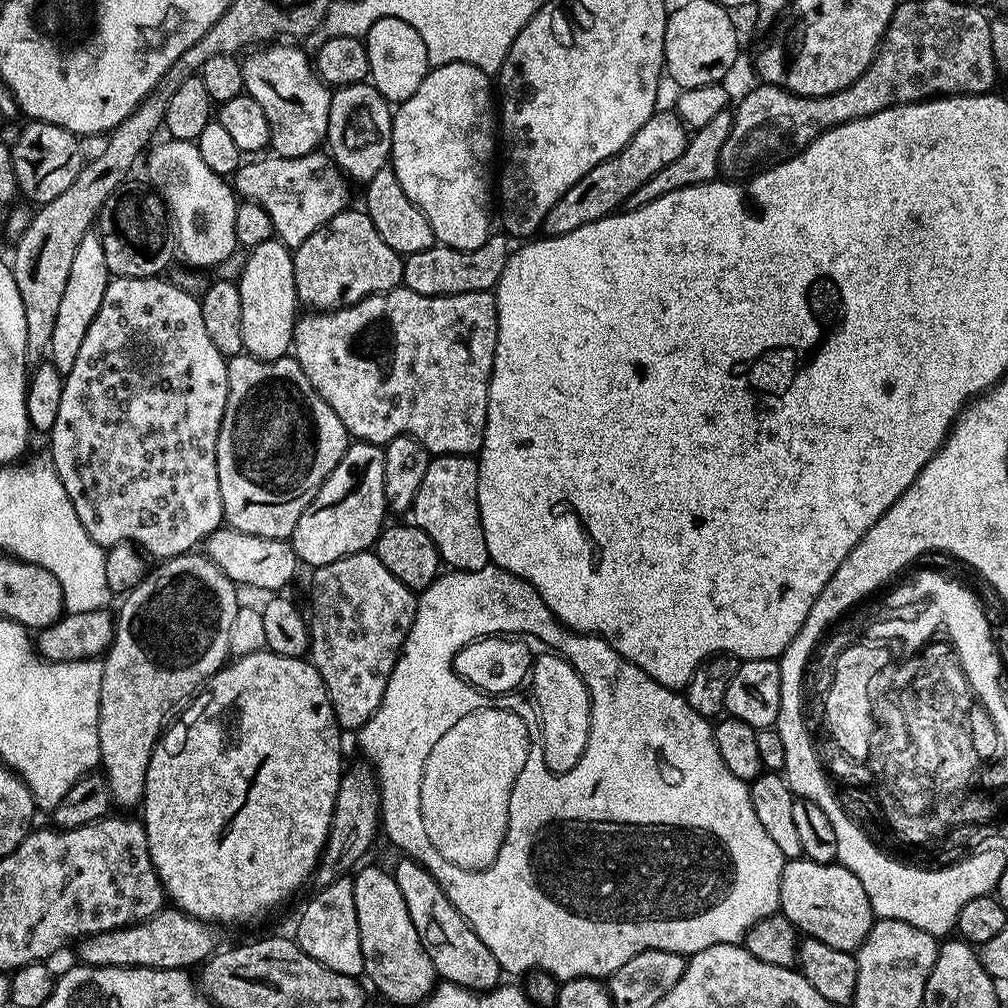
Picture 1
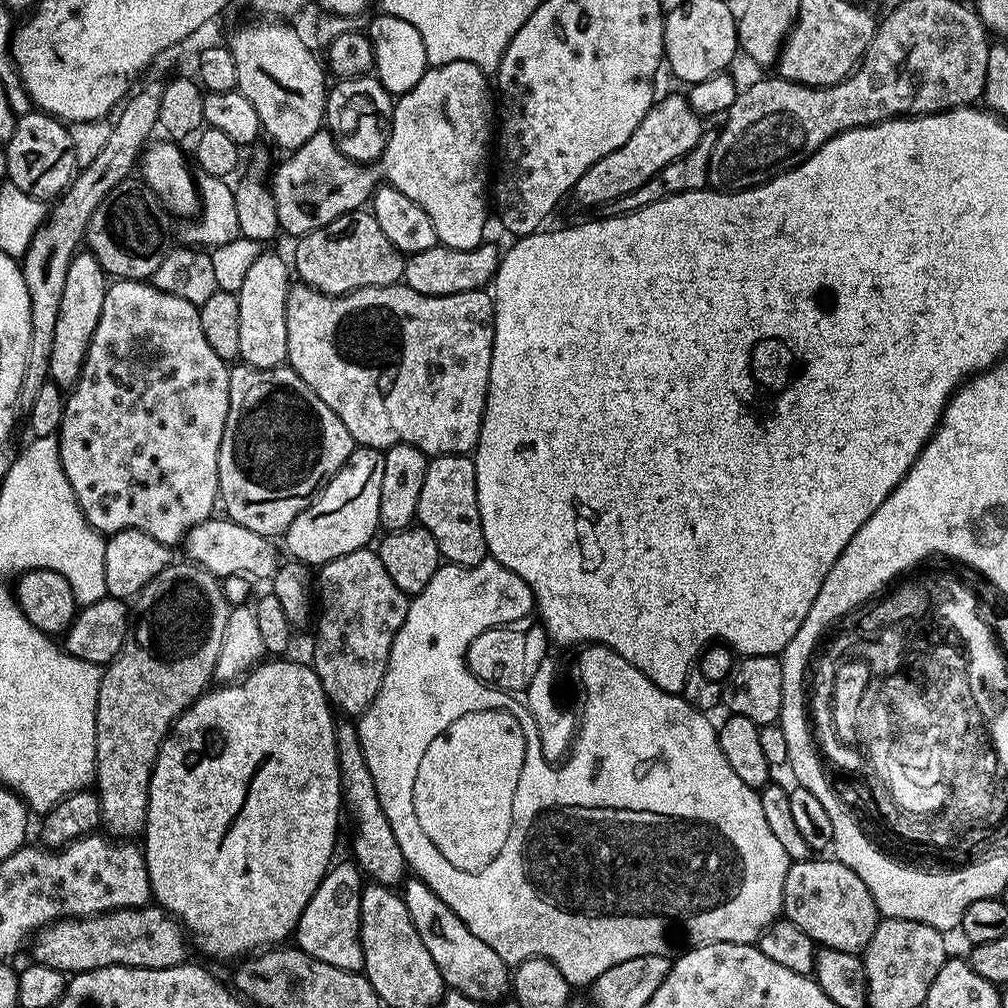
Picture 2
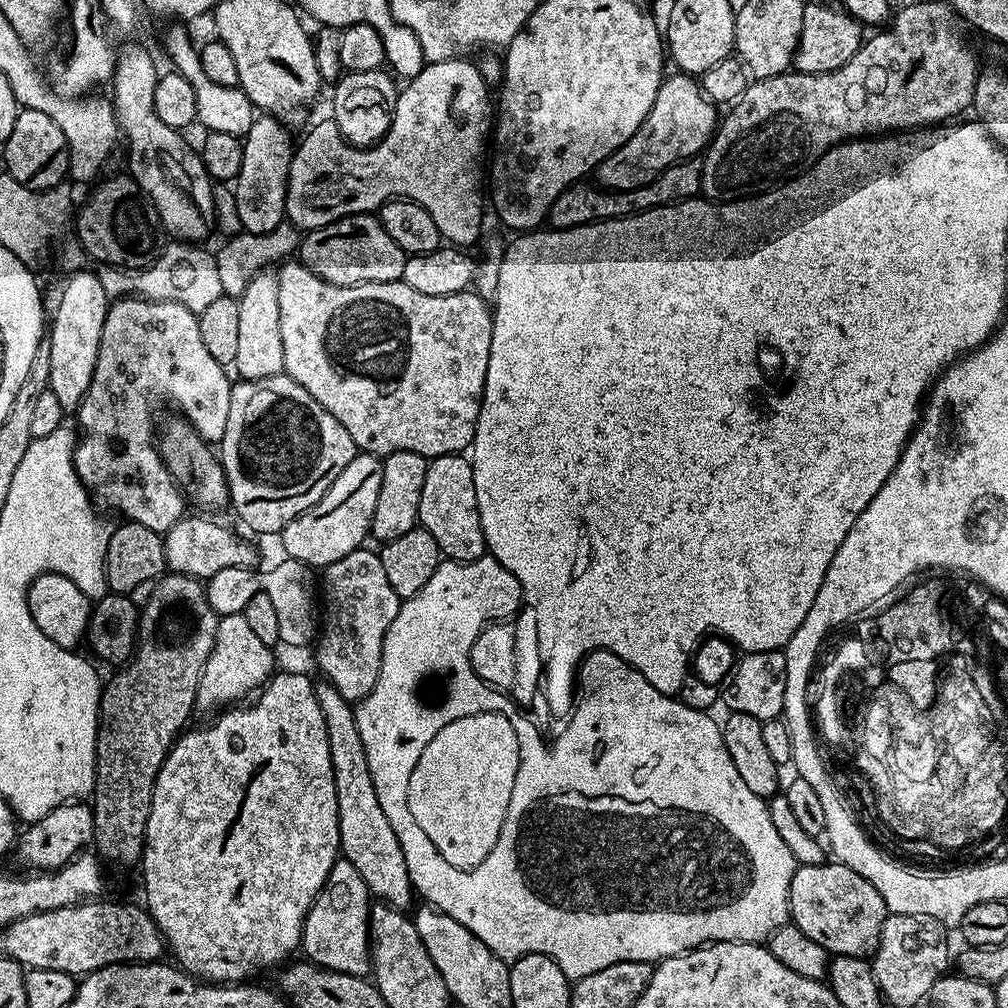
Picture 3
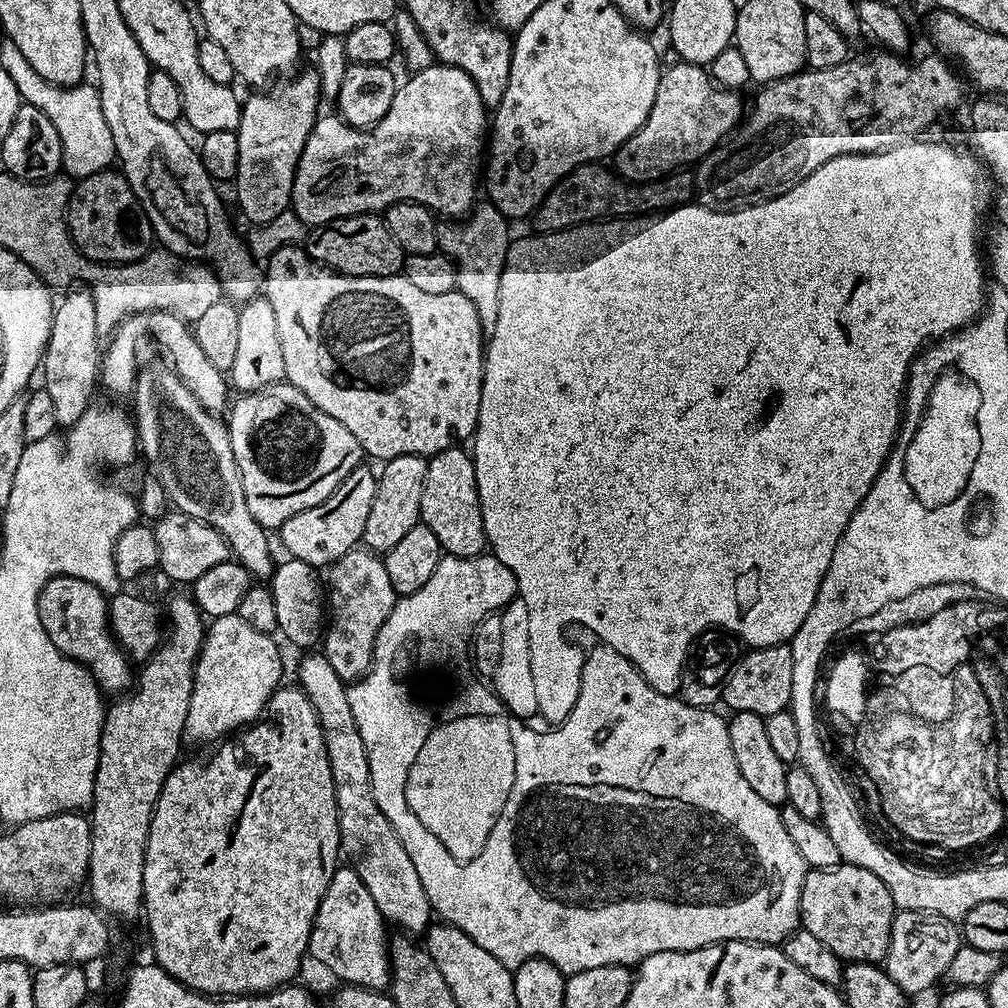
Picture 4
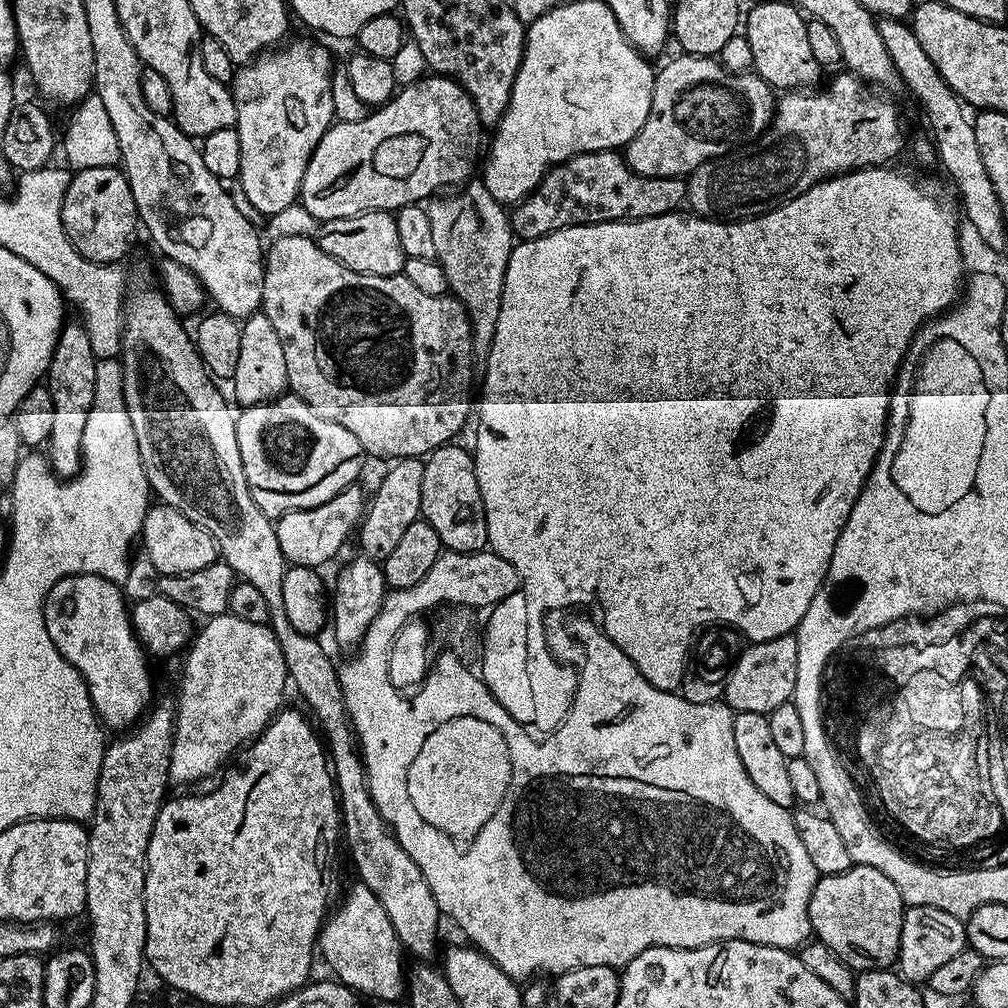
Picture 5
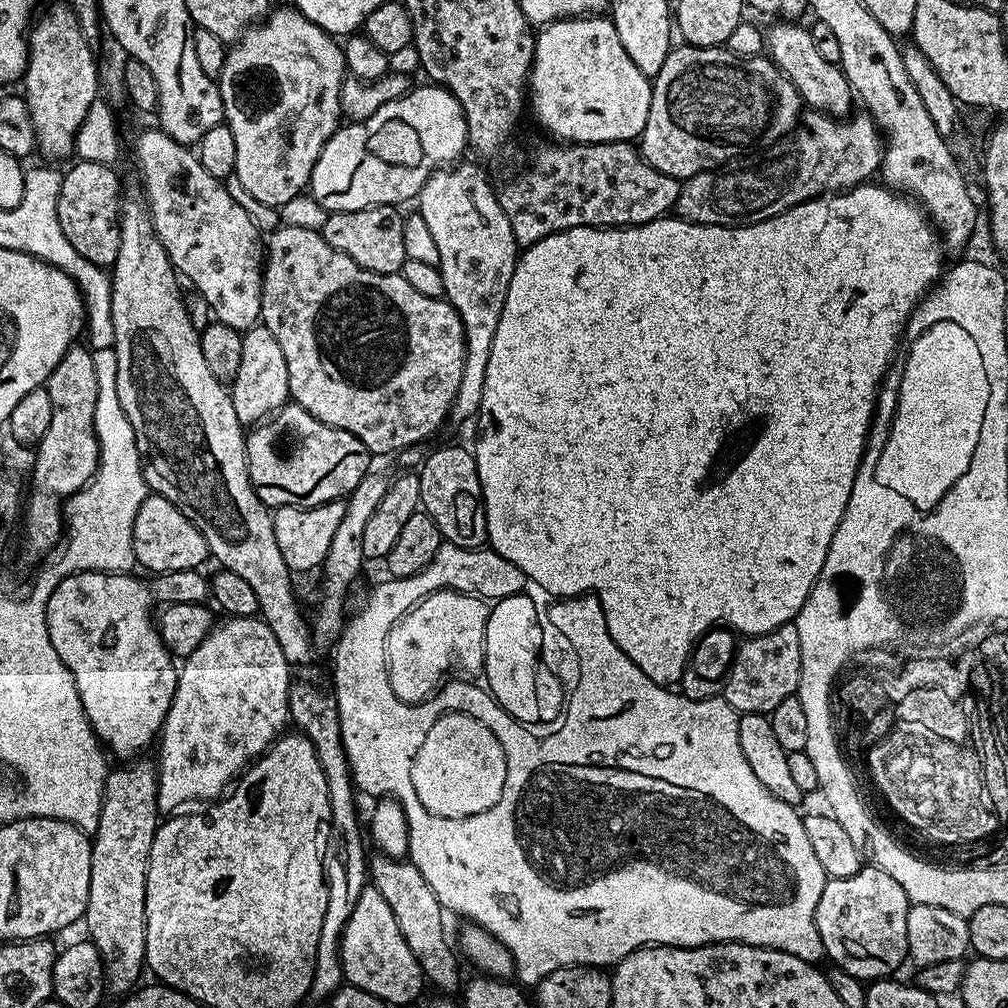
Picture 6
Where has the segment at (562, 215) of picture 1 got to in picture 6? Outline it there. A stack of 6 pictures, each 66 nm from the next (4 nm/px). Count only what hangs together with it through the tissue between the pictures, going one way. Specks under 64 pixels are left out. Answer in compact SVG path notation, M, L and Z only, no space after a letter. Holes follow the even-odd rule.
M684 44L673 47L666 62L662 62L662 70L652 80L650 114L638 137L638 151L654 170L683 182L705 168L719 168L729 160L785 139L797 127L801 116L798 90L767 55L741 58L724 46L695 48L693 44Z

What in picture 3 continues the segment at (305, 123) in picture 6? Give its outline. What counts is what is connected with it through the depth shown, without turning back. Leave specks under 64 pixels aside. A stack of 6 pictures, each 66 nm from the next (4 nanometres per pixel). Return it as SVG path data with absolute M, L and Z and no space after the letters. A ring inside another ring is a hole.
M260 114L253 119L250 130L242 137L242 170L234 181L234 191L240 227L250 234L266 234L274 230L274 226L285 223L288 167L294 151L294 139L288 132L291 131L275 116Z

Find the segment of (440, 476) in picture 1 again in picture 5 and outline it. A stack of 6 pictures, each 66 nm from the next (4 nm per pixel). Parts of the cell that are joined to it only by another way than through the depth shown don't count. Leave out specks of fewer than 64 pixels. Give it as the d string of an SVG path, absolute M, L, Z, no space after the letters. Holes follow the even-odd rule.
M459 443L444 444L429 452L422 474L422 506L420 515L434 526L441 545L450 552L483 552L488 548L486 510L482 490L476 477L476 462L471 451L459 448Z

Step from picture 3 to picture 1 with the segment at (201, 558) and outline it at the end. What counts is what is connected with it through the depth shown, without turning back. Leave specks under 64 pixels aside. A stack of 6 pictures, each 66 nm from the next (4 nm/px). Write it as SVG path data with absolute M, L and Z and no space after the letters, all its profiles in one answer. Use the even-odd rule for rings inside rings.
M221 526L209 534L206 554L237 586L249 584L252 588L268 592L264 594L276 594L287 589L284 587L295 578L298 567L296 551L288 540L262 538L227 526Z

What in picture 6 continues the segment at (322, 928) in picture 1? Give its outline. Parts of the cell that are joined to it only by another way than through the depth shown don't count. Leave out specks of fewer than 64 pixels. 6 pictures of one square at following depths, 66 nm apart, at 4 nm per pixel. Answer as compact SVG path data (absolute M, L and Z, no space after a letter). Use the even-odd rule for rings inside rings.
M371 886L362 890L362 898L358 898L358 906L354 906L354 914L344 927L340 957L344 963L345 981L374 994L385 1005L408 1004L418 999L420 991L426 988L424 975L414 954L410 954L410 946L406 946L406 938L402 938L402 930L398 930L394 913L386 906L386 898Z

